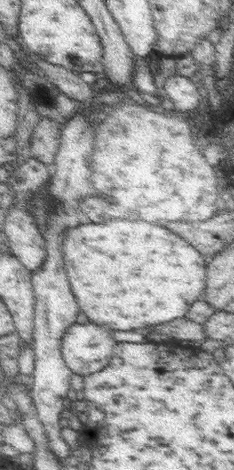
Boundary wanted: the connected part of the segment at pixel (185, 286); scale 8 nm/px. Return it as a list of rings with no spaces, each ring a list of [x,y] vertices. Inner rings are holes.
[[[145,221],[89,223],[67,231],[65,269],[81,311],[95,325],[137,331],[185,317],[191,303],[205,293],[207,263],[179,235]]]

